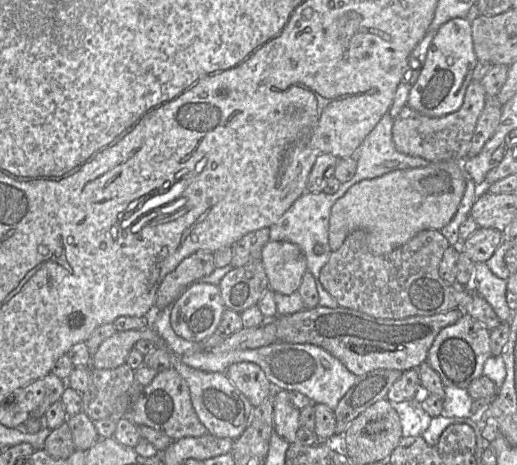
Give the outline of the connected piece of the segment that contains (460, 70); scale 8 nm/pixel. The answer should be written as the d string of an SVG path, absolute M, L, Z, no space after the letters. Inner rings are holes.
M459 17L448 20L438 28L428 48L425 63L410 90L407 105L428 117L441 117L456 112L463 104L477 63L471 22Z

